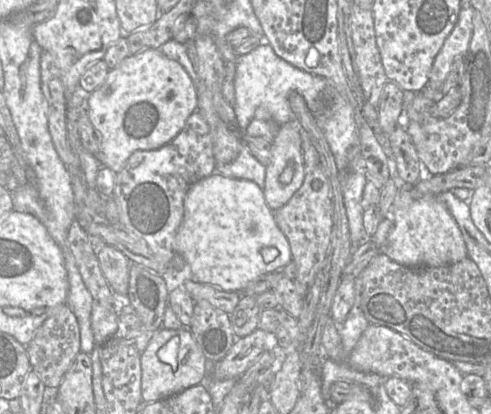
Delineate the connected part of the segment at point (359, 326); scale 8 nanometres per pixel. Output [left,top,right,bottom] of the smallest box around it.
[335,277,370,359]

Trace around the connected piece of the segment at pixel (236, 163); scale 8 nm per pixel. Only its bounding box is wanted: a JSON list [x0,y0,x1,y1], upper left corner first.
[216,145,266,188]

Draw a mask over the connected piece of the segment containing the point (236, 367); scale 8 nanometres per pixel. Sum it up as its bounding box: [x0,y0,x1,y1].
[211,329,266,379]

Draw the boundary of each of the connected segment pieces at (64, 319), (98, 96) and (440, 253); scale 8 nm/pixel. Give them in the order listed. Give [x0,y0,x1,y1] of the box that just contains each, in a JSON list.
[[25,303,81,389],[86,48,197,173],[380,182,468,267]]

